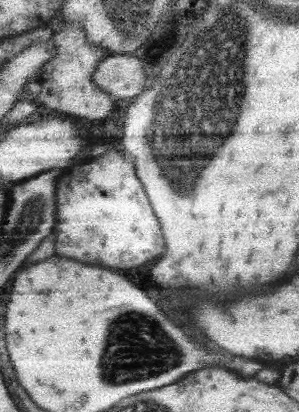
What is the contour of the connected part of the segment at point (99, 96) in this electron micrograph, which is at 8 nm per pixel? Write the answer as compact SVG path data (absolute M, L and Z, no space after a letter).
M68 22L64 27L56 29L53 36L57 48L56 54L43 66L39 78L42 89L35 100L52 110L68 112L90 120L102 120L110 116L114 102L112 102L113 97L94 82L94 76L99 62L108 58L111 53L101 46L92 44L83 26L84 24L79 22Z

